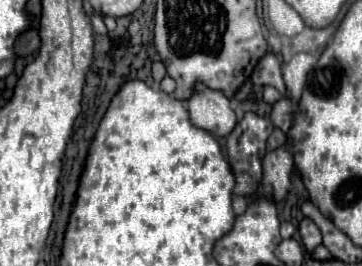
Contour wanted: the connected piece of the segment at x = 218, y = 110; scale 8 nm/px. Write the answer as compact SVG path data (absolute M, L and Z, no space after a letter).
M195 84L195 92L187 100L187 106L191 122L215 136L227 136L237 124L231 102L221 90L211 90L203 84Z

